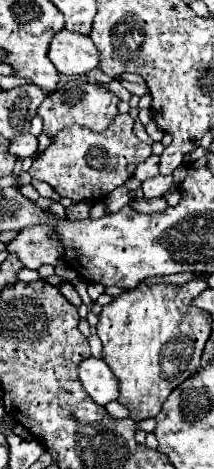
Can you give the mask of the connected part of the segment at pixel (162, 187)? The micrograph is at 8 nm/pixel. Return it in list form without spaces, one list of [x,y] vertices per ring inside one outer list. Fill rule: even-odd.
[[[160,174],[160,176],[154,176],[154,178],[144,180],[142,190],[144,190],[144,196],[146,198],[158,198],[158,196],[164,196],[172,186],[174,186],[172,176],[162,176]]]

